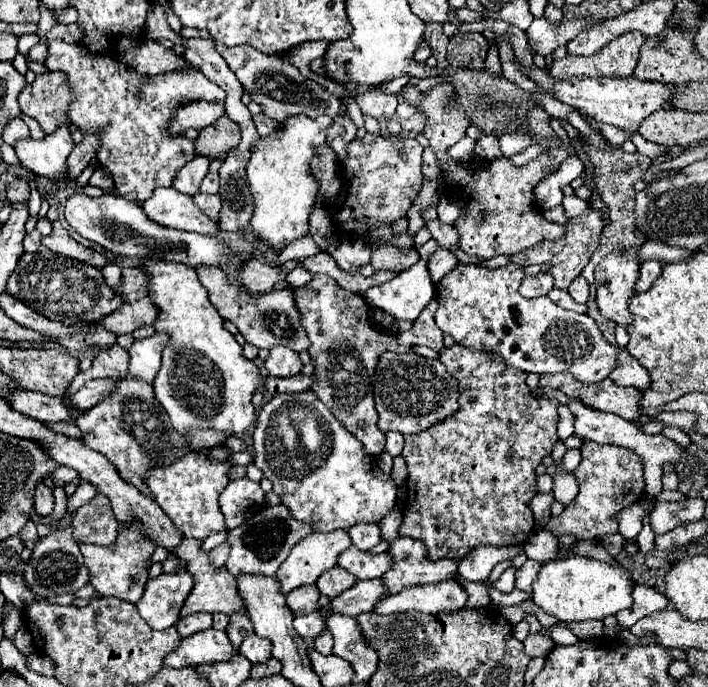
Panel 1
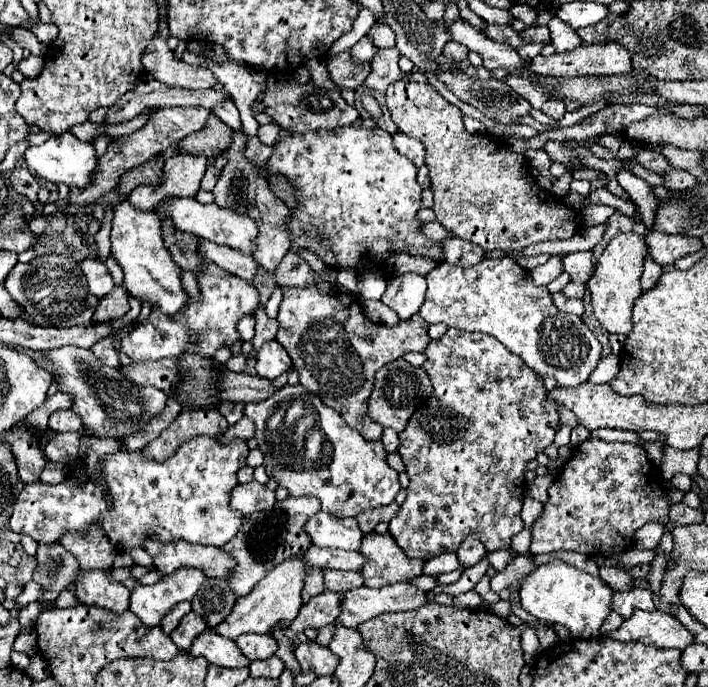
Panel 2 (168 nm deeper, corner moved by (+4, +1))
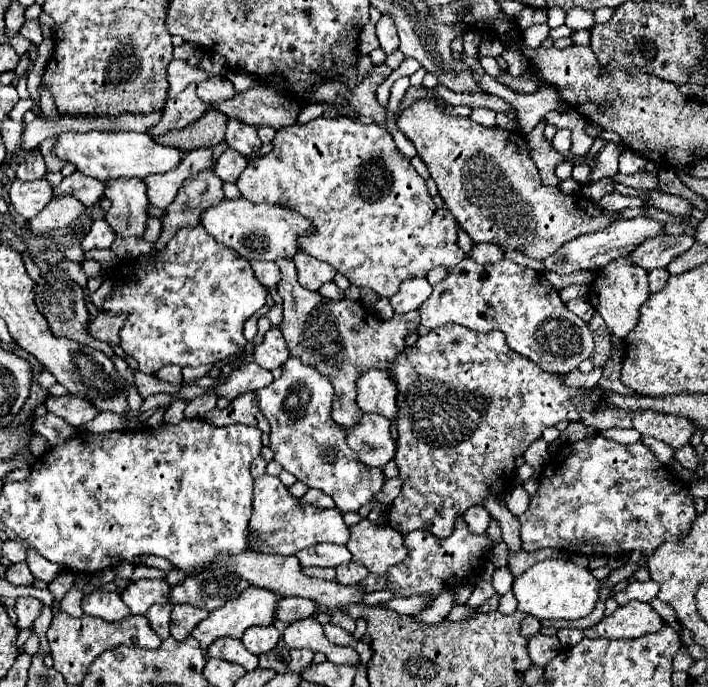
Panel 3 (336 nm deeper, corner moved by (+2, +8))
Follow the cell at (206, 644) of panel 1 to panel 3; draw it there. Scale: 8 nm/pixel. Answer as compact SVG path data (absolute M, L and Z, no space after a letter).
M222 637L216 639L210 647L208 647L208 657L216 657L216 659L224 659L230 663L238 663L242 667L246 667L246 671L252 671L258 667L258 657L252 655L244 643L240 639L232 639L232 637Z

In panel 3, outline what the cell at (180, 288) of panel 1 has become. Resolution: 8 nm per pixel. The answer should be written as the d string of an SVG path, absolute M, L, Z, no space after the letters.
M116 179L108 181L104 195L112 207L106 221L120 237L144 237L148 225L148 197L142 179Z

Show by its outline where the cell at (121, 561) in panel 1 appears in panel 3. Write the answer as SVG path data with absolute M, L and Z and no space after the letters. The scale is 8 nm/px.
M94 591L84 595L82 609L86 615L100 617L104 621L118 621L130 613L126 603L120 599L120 593L114 591Z

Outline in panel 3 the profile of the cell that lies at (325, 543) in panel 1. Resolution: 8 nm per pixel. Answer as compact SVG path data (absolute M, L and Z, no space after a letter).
M248 587L232 603L226 603L224 607L212 611L192 631L192 637L196 637L200 641L200 645L204 647L204 655L206 655L206 647L220 637L242 637L242 633L252 625L272 625L272 621L276 621L278 601L282 601L282 599L284 599L284 595L280 595L276 591L270 591L270 589L264 589L264 587Z

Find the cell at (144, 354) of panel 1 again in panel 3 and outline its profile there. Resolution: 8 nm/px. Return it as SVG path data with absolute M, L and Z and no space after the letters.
M202 227L180 229L176 237L166 245L164 251L156 251L158 269L154 271L120 271L114 295L104 303L108 313L128 313L126 325L120 329L120 345L138 361L138 369L152 375L164 365L176 363L180 367L200 367L214 365L226 357L238 355L246 339L242 335L244 321L252 317L266 301L266 287L254 277L250 263L236 251L222 243L216 243Z

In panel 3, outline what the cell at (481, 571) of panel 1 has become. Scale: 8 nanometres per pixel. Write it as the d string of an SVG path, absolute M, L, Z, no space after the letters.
M476 505L476 507L470 507L466 513L464 513L464 521L468 523L468 529L470 533L476 533L476 535L484 535L486 529L488 529L488 523L490 523L490 513Z

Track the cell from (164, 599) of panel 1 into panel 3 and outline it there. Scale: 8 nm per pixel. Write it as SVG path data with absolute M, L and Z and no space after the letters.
M138 579L122 591L122 599L134 615L146 615L154 603L166 603L168 597L170 585L164 579Z

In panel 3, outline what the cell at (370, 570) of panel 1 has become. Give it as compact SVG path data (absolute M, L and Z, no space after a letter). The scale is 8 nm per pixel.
M316 545L296 553L302 567L338 567L352 561L352 555L344 545Z

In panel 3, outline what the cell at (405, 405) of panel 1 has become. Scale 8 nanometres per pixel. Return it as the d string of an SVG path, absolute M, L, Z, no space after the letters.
M370 369L358 379L358 407L364 413L378 413L384 415L391 422L390 431L394 440L397 440L396 429L396 383L388 371Z

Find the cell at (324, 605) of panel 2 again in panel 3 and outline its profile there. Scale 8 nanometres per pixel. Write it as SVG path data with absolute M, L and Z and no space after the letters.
M284 597L276 607L276 617L284 623L294 623L318 613L318 605L312 599L304 597Z

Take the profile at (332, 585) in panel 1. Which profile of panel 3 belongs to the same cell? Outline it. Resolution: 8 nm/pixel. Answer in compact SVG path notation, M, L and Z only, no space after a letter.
M356 561L344 563L336 567L336 581L344 583L344 585L352 585L352 583L360 583L368 577L368 569Z

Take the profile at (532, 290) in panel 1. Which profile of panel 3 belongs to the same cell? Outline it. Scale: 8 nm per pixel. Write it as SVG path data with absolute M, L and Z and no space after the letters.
M634 217L634 219L626 219L626 221L614 221L612 225L600 229L600 231L594 231L594 233L588 233L588 235L568 241L564 247L560 247L560 251L546 257L542 261L542 265L544 265L544 271L554 271L560 275L570 275L574 271L586 271L586 269L594 271L598 267L608 265L612 259L632 251L636 245L644 243L644 239L648 239L652 235L662 235L662 233L664 233L662 223L658 223L654 219Z

